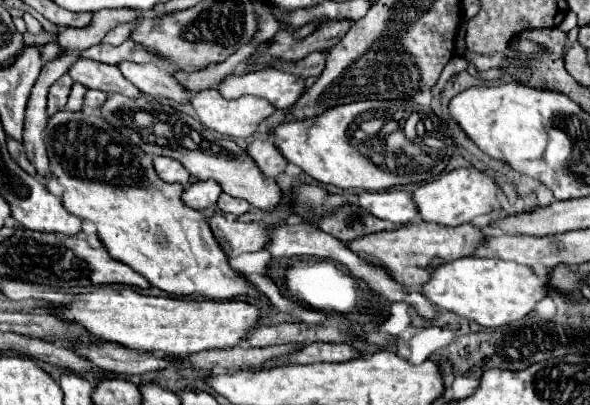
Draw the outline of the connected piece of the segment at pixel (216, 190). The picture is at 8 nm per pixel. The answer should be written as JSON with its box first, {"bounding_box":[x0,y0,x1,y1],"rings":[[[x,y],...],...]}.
{"bounding_box":[183,180,223,210],"rings":[[[199,180],[193,182],[185,192],[183,192],[183,202],[195,210],[205,210],[213,206],[219,196],[223,194],[223,188],[215,180]]]}

